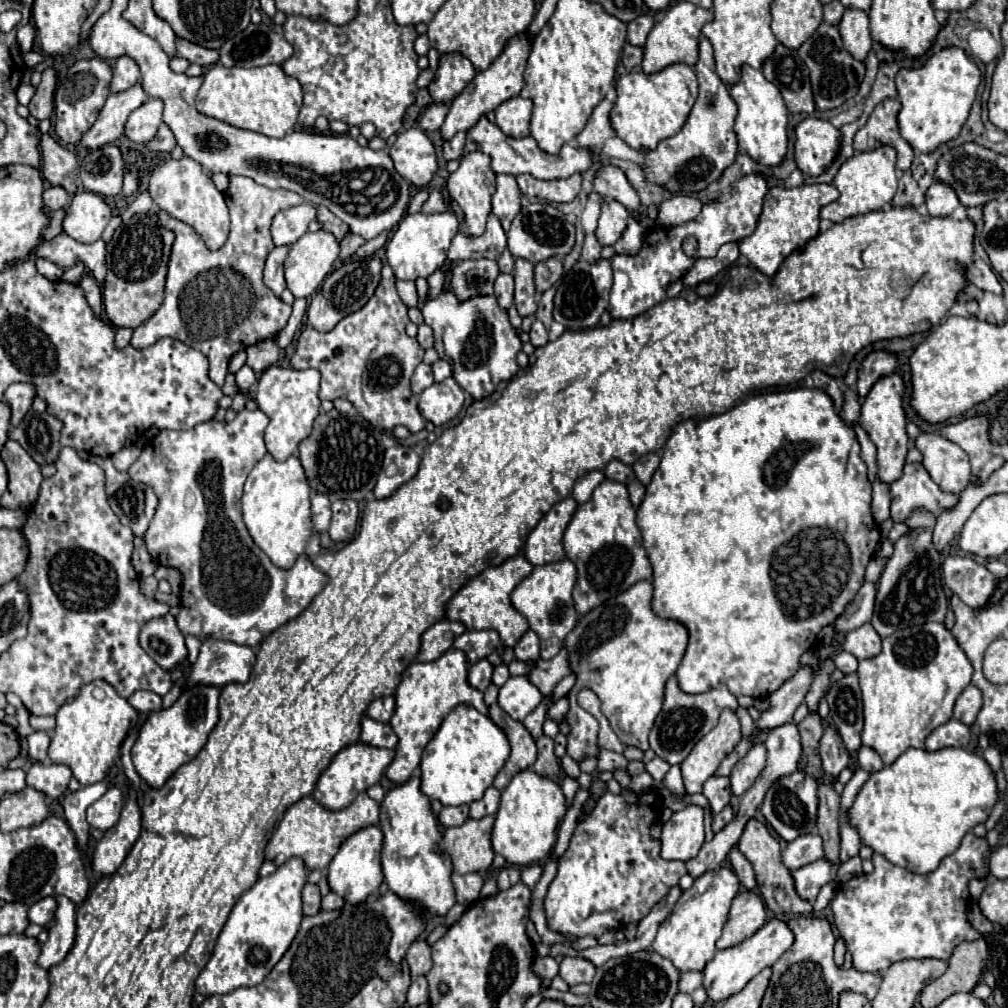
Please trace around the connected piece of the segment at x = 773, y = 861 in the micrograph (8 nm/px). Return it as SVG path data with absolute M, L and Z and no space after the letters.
M751 818L745 826L745 832L739 840L739 850L741 854L745 854L745 858L751 862L753 870L755 870L755 878L757 878L757 888L759 894L763 896L767 908L771 908L775 914L781 916L791 916L791 914L811 914L813 906L811 902L803 900L797 892L795 892L795 882L793 876L789 872L789 868L783 864L781 860L781 844L775 836L771 836L771 832L767 830L765 824L761 824L759 820Z

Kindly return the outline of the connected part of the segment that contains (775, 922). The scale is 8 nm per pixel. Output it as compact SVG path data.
M771 918L763 928L759 928L751 938L743 940L741 944L733 946L733 948L725 948L725 950L719 950L717 956L705 966L703 970L703 986L709 994L709 998L713 1002L721 1002L733 994L737 994L739 990L745 988L745 984L757 976L763 968L767 966L773 966L779 956L791 948L795 936L791 932L791 928L787 928L787 922L785 920L779 920L779 918Z

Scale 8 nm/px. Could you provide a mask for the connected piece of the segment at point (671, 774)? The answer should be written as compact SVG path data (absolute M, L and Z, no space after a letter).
M671 766L665 780L661 782L661 786L665 786L667 790L675 792L675 794L683 794L683 780L681 780L681 768L679 766Z

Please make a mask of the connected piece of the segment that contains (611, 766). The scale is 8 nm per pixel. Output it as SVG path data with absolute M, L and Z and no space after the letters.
M599 748L599 764L597 764L597 772L599 770L617 770L617 768L627 768L627 758L623 754Z

